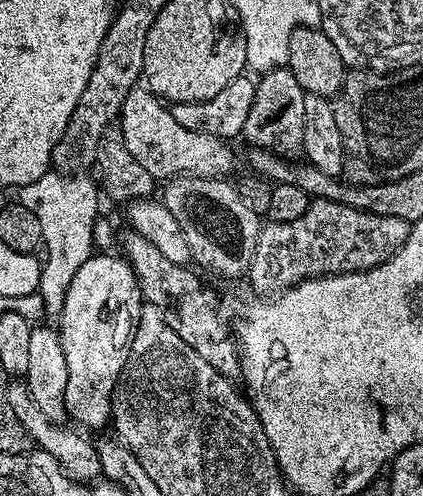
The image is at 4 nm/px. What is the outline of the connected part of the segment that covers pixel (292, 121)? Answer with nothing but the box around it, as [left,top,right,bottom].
[244,66,304,157]

